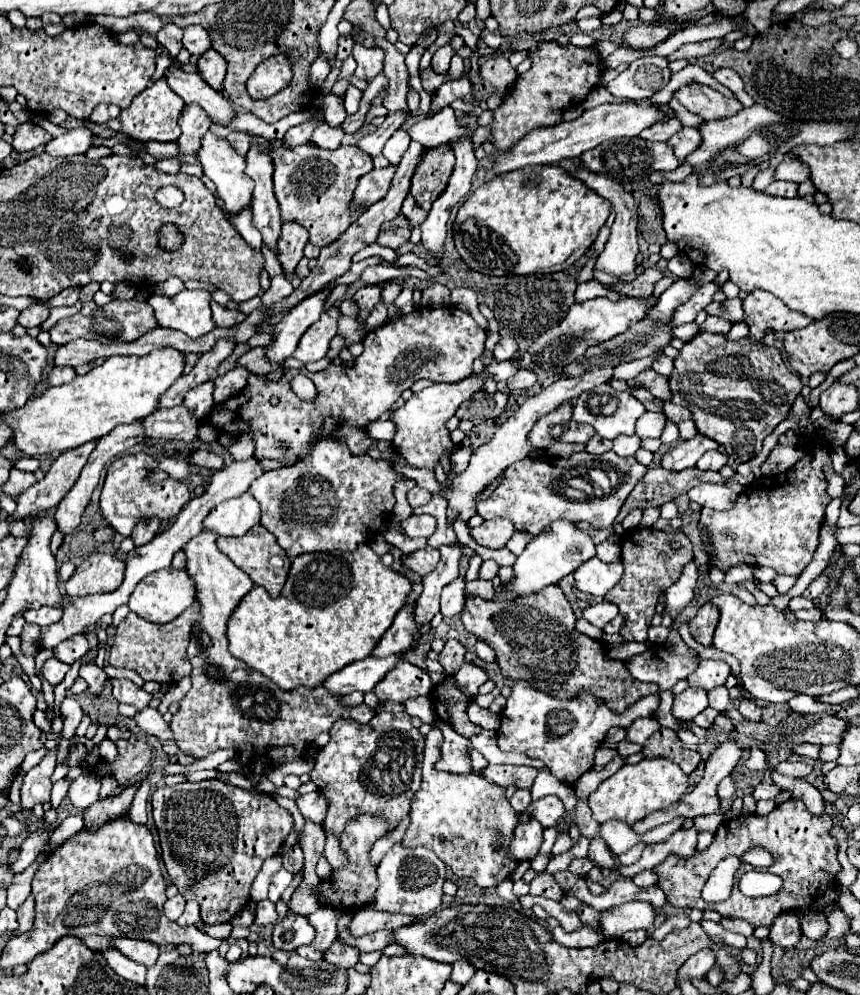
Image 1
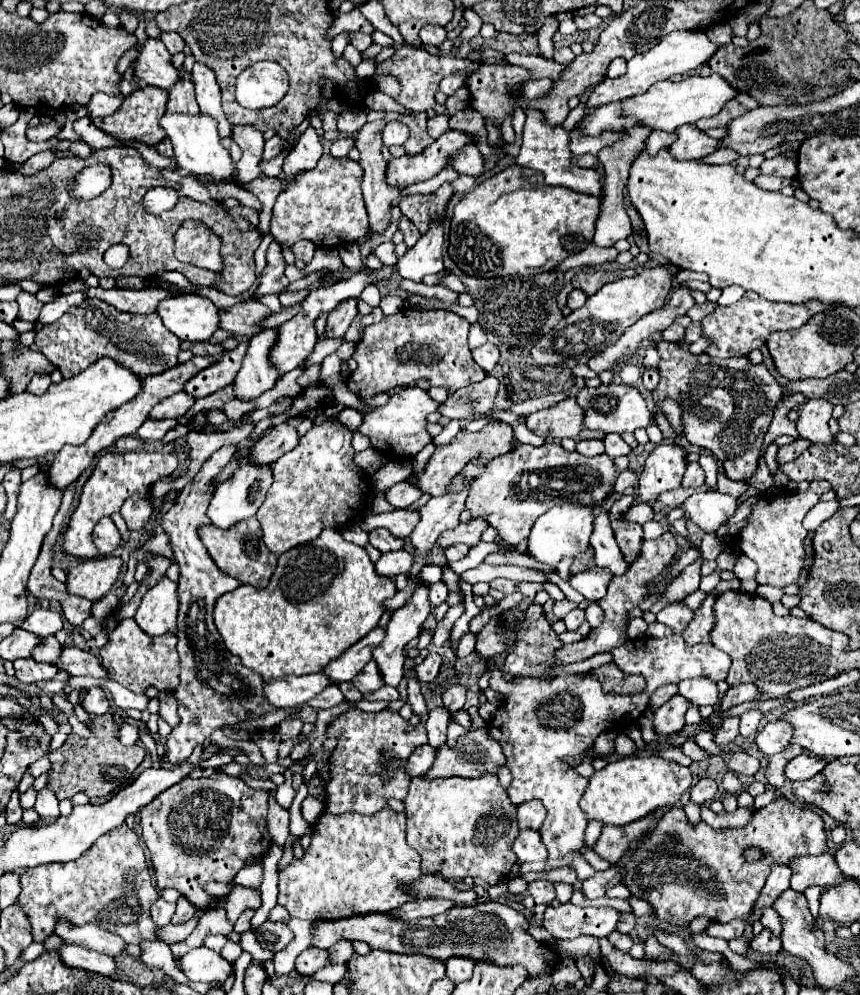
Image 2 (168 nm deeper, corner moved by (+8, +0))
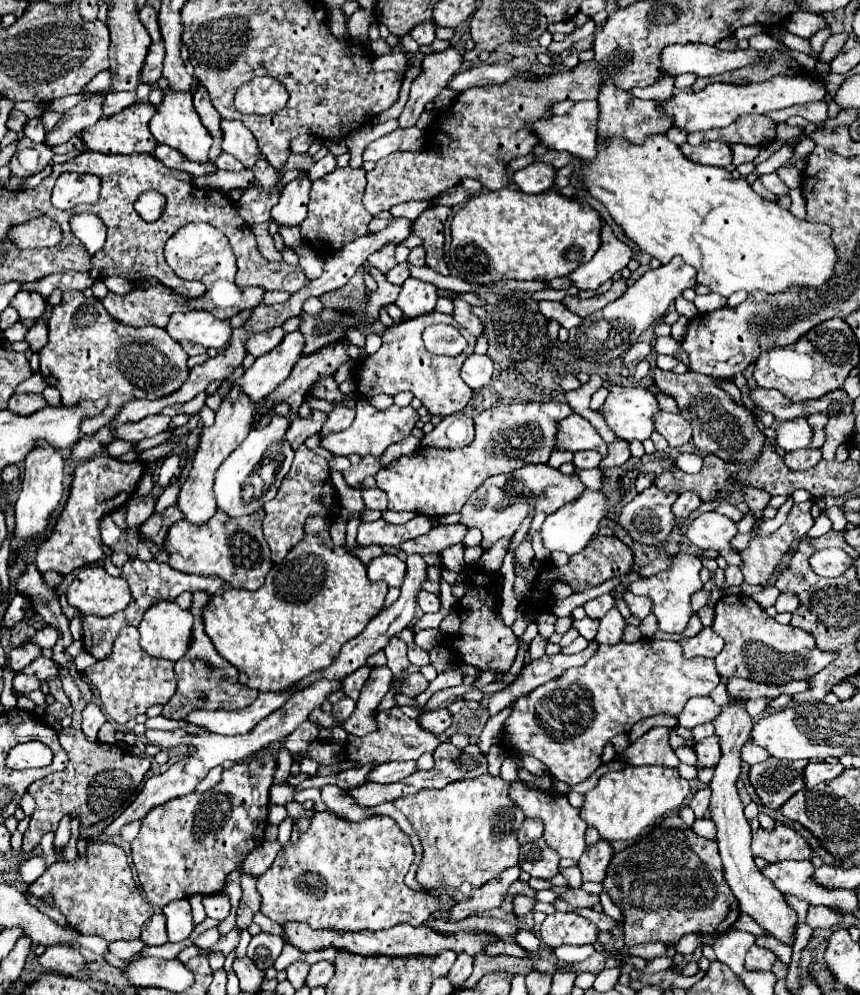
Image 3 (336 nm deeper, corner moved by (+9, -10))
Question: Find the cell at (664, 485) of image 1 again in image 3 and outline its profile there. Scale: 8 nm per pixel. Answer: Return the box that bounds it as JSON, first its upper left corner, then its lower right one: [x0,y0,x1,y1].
[783,448,821,470]

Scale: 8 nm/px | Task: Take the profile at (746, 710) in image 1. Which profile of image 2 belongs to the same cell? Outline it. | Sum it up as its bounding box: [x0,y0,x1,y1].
[712,716,740,746]

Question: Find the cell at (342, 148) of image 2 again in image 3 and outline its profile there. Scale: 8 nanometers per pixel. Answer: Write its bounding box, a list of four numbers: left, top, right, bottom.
[309,154,337,180]

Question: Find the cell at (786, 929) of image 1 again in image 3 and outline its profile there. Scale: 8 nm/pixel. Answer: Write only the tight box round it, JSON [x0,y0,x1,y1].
[747,946,777,970]

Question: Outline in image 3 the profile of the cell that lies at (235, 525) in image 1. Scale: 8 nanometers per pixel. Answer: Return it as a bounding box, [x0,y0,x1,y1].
[213,416,293,518]

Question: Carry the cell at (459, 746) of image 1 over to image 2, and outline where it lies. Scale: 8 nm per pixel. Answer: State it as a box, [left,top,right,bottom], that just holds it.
[406,744,434,778]

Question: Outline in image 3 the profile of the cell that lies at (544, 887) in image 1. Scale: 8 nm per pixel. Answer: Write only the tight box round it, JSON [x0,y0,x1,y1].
[513,894,537,916]

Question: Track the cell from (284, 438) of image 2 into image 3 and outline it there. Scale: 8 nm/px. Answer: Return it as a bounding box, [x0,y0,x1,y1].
[285,410,327,450]

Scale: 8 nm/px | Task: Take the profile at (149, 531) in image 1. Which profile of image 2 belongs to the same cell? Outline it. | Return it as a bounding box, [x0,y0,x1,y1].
[120,494,152,530]

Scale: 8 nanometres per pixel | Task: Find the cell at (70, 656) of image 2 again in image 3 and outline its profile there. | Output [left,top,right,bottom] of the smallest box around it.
[25,656,61,682]

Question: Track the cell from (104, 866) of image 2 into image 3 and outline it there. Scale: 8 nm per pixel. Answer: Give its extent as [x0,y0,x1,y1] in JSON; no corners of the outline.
[27,842,153,942]

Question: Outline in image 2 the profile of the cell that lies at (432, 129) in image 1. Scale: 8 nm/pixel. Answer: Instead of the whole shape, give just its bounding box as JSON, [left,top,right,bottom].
[382,122,408,146]

